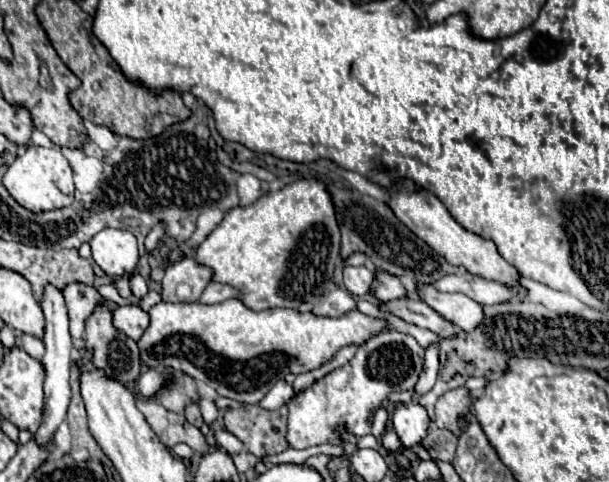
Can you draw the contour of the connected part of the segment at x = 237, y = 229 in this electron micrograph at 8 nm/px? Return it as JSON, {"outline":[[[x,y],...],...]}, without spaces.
{"outline":[[[301,178],[249,206],[225,212],[221,224],[199,246],[197,262],[213,270],[213,282],[237,288],[241,302],[251,310],[299,308],[301,302],[317,302],[331,288],[339,248],[341,234],[327,184]]]}

